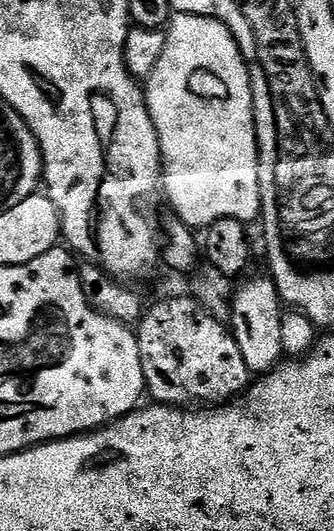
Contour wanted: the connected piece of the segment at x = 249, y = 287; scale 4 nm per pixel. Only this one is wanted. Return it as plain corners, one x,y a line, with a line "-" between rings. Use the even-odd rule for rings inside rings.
271,276
252,277
244,286
235,290
232,298
232,320
230,328
232,337
238,343
238,351
242,351
242,359
246,359
249,374
263,375
272,372
281,364
285,356
282,347
282,319
285,310
282,308
280,292

